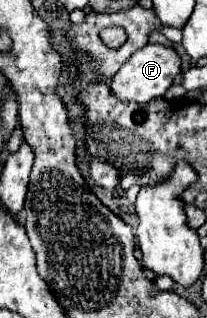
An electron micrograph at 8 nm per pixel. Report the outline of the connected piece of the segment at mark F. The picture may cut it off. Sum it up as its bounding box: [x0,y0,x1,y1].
[110,44,182,104]

